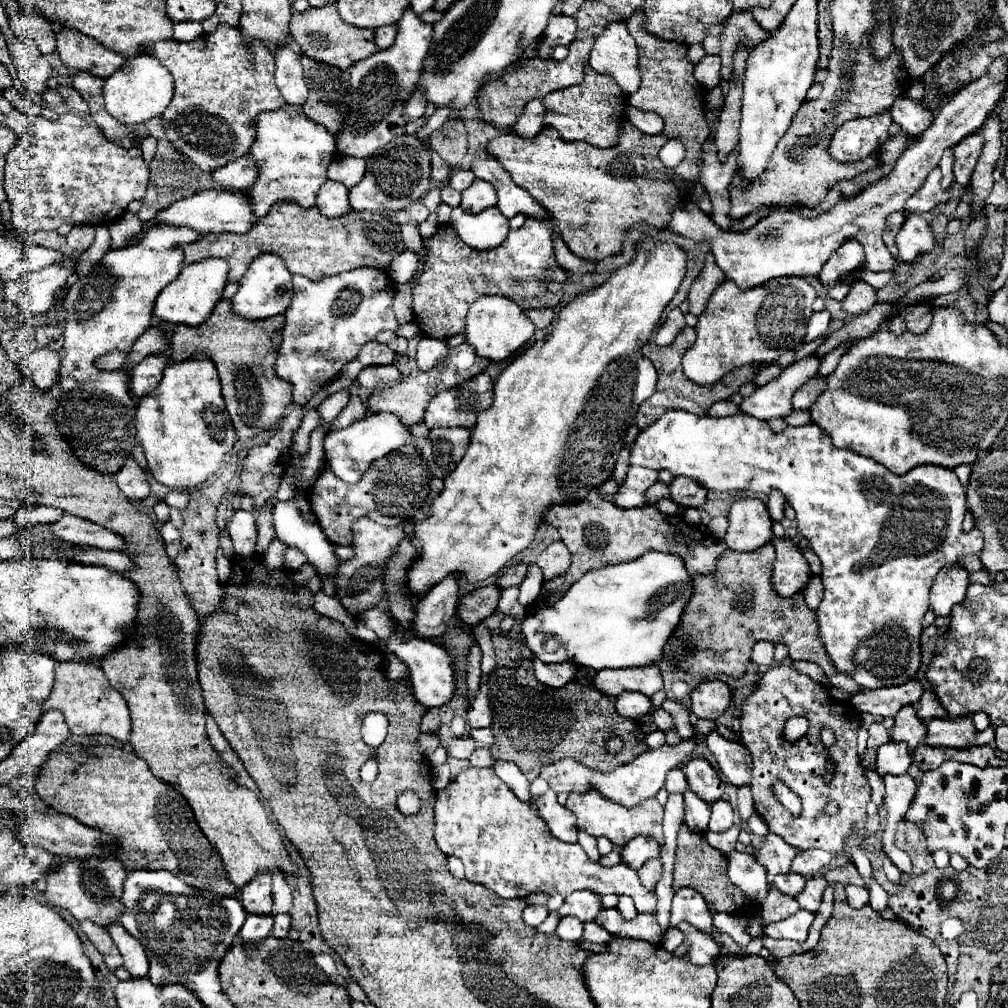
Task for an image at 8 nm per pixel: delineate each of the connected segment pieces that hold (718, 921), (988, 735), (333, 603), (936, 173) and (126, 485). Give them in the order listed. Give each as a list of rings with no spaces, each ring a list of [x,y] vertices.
[[[714,913],[712,919],[714,919],[714,927],[718,927],[724,933],[728,933],[742,947],[746,947],[752,941],[748,937],[748,933],[746,933],[746,925],[748,925],[748,919],[746,917],[730,915],[730,913]]]
[[[968,717],[960,719],[932,719],[928,721],[926,745],[930,747],[954,747],[964,749],[972,745],[988,745],[994,741],[994,729],[976,731]]]
[[[322,591],[316,593],[316,595],[314,595],[314,609],[316,609],[318,613],[330,617],[330,619],[340,621],[340,623],[348,629],[348,633],[352,633],[352,635],[356,633],[356,621],[354,621],[354,617],[348,615],[348,611],[342,609],[342,605],[340,605],[334,597],[330,597],[330,595],[322,593]]]
[[[934,167],[930,171],[930,175],[926,177],[924,185],[906,201],[906,211],[908,213],[926,213],[926,211],[934,209],[938,203],[944,203],[946,195],[940,187],[940,179],[942,179],[940,167]]]
[[[128,459],[122,465],[122,469],[116,473],[116,481],[120,491],[132,501],[144,501],[150,495],[146,471],[134,459]]]

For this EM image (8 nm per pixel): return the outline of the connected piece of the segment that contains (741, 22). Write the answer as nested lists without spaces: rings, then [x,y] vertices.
[[[750,11],[744,13],[734,13],[726,25],[724,31],[720,35],[720,43],[722,43],[722,79],[730,81],[732,79],[732,71],[734,71],[734,53],[740,45],[744,45],[748,51],[760,43],[764,43],[766,39],[770,39],[770,33],[764,31],[760,25],[756,25],[756,19]]]

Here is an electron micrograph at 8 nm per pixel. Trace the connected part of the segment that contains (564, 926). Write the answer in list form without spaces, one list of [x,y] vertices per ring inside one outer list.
[[[564,917],[556,929],[556,935],[564,941],[580,941],[582,939],[582,923],[576,917]]]

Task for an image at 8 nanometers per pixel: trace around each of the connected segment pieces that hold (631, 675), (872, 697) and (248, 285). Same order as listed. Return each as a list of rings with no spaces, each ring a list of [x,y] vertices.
[[[656,663],[634,669],[602,669],[597,672],[593,685],[605,695],[614,697],[622,691],[638,691],[652,697],[662,689],[662,673]]]
[[[912,679],[900,687],[884,687],[884,689],[872,689],[872,691],[862,689],[850,697],[850,703],[862,713],[894,717],[894,713],[898,713],[902,705],[918,703],[920,695],[922,695],[922,685]]]
[[[264,253],[262,257],[256,257],[252,265],[248,267],[246,275],[240,281],[238,293],[232,297],[234,311],[240,313],[246,319],[266,319],[272,315],[286,313],[292,299],[292,275],[286,269],[284,261],[272,253]]]

